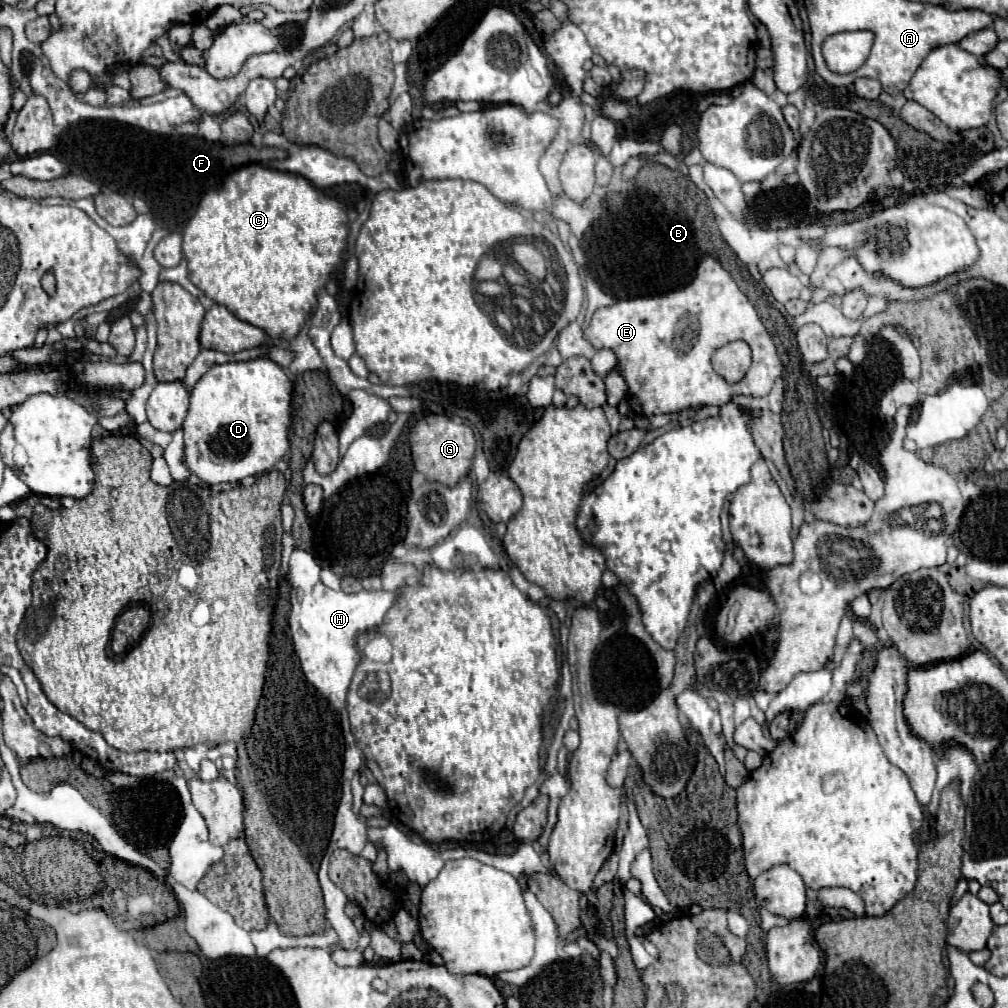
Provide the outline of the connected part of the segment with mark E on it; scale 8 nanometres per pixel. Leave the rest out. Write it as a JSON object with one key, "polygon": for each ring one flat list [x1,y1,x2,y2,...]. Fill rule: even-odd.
{"polygon":[[705,257,697,269,695,279,679,291,671,291,669,295,659,295,659,297,617,301,611,307,603,307,595,311,589,327,585,329,585,339,589,339,597,349,609,347,615,351,617,365,629,385,627,401,635,415,647,415,647,417,659,413,675,413,695,405,725,405,731,401,733,395,765,397,771,391,775,379,781,377,783,371,781,359,775,353,775,345,765,325,761,323,757,311,747,301,747,297,739,291,733,277,713,257],[739,339,751,347,753,363,739,383,729,385,713,371,709,359,719,347]]}

